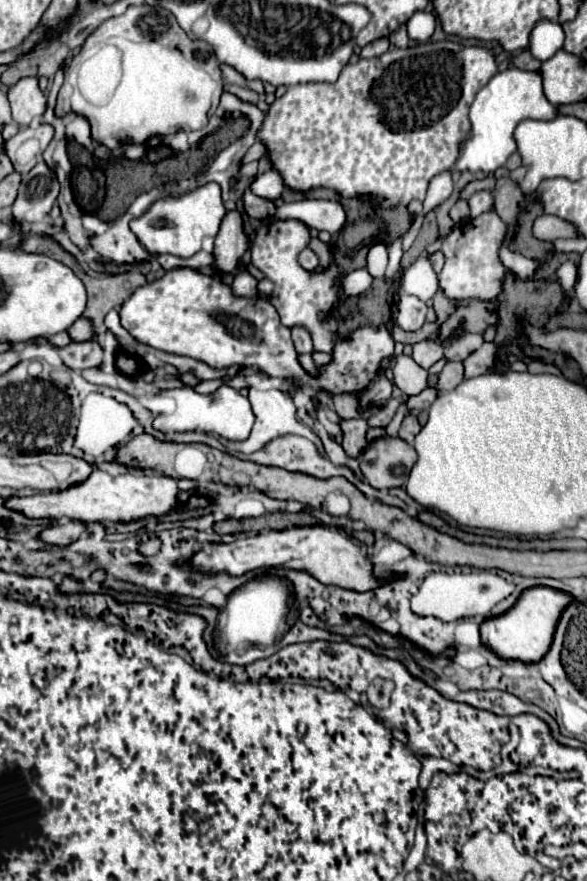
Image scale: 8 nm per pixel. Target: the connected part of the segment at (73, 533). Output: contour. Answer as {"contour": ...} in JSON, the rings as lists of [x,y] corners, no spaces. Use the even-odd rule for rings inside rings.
{"contour":[[[63,522],[45,528],[37,540],[45,546],[69,546],[81,536],[81,532],[85,532],[85,526],[81,522]]]}

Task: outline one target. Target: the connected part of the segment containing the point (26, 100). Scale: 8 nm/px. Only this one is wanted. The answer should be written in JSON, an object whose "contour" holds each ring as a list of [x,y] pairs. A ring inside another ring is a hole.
{"contour":[[[21,78],[7,92],[13,120],[19,126],[29,126],[33,120],[41,118],[47,108],[47,96],[41,92],[37,78]]]}

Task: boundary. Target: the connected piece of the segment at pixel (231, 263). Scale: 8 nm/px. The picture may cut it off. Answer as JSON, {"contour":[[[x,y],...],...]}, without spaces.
{"contour":[[[231,210],[223,216],[219,234],[213,244],[213,268],[215,274],[233,274],[239,266],[239,260],[249,248],[249,238],[243,230],[243,214],[239,210]]]}

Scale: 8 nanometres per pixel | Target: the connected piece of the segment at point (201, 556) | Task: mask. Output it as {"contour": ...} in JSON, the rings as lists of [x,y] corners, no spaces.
{"contour":[[[327,526],[263,530],[259,534],[248,534],[247,537],[235,540],[231,544],[225,544],[225,542],[205,544],[187,562],[191,570],[197,570],[209,576],[219,572],[227,572],[229,576],[241,576],[257,568],[275,566],[275,568],[303,570],[315,576],[323,584],[353,588],[357,592],[365,592],[381,584],[373,576],[373,570],[371,570],[373,566],[369,558],[359,552],[359,544],[353,538],[339,532],[337,528],[327,528]]]}

